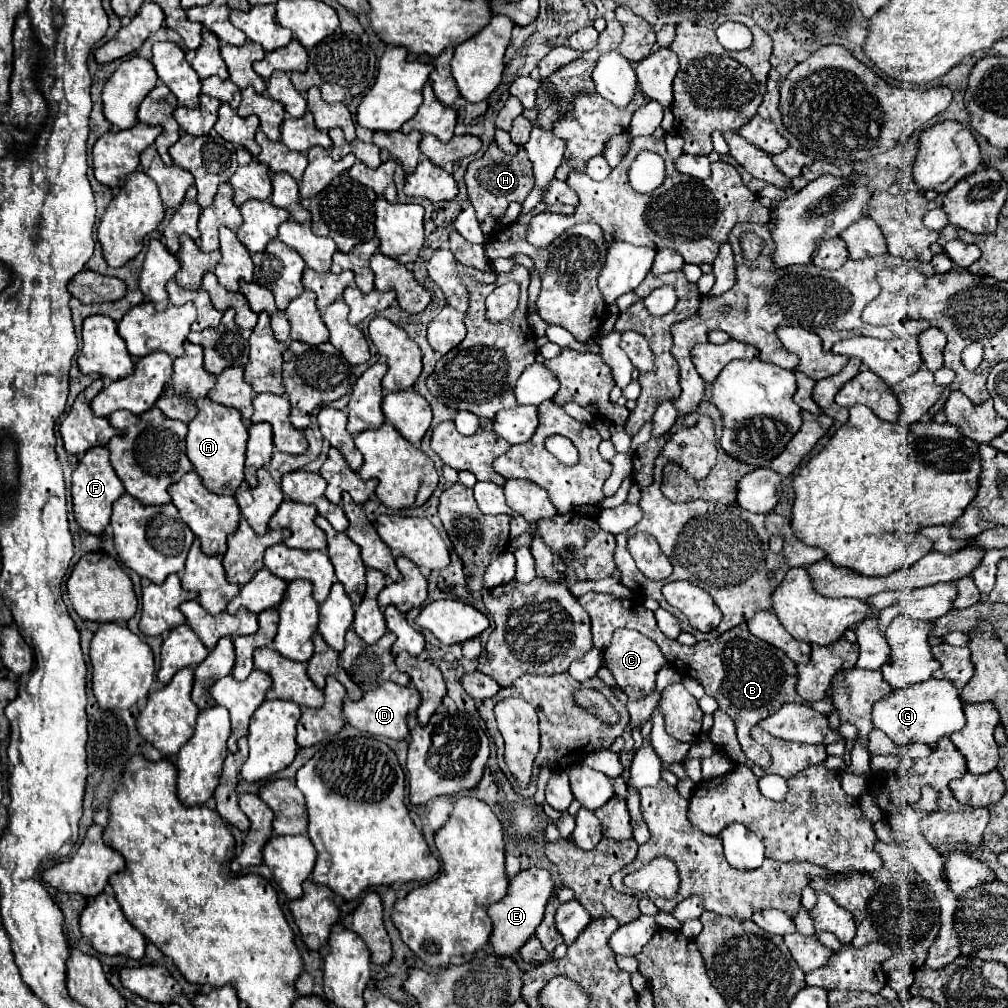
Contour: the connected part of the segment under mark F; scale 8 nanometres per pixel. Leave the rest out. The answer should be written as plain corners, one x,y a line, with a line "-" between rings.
94,447
90,451
86,451
86,455
80,459
78,467
72,473
72,501
74,501
74,515
78,525
92,533
92,535
100,535
104,531
104,527
110,523
110,513
112,513
112,503
116,499
120,499
120,495
124,495
124,485
120,483
112,463
110,463
110,455
106,447

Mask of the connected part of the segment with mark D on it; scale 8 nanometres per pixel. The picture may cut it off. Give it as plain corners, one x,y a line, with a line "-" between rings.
386,681
382,685
378,685
376,689
364,693
364,697
360,701
344,701
344,719
348,725
352,725
354,729
374,735
374,737
388,737
388,739
408,739
408,725
406,725
406,717
408,713
416,711
420,705
420,693
414,687
402,687
396,685
392,681

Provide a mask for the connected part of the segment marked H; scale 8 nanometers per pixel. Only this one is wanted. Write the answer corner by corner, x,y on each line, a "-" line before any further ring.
492,143
488,147
488,151
474,159
470,165
468,165
468,171
464,175
466,179
466,185
468,185
468,197
470,197
470,203
474,205
476,209
476,217
480,221
484,221
488,215
492,215
494,219
500,219
506,211
506,207
512,203
512,201
518,201
522,203
526,199
526,195
532,191
534,187
534,177
532,177
532,163
528,161
528,155
524,151
524,147
520,147
518,155
514,157
508,157
500,151
500,147
496,143

